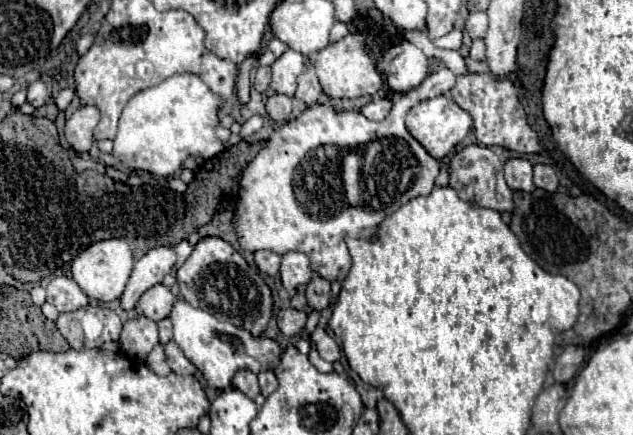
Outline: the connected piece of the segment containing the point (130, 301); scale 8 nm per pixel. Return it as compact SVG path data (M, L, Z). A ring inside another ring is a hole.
M156 246L150 248L142 258L138 258L126 284L126 290L120 298L122 308L132 310L148 288L162 282L162 278L172 272L174 264L176 264L174 246Z

